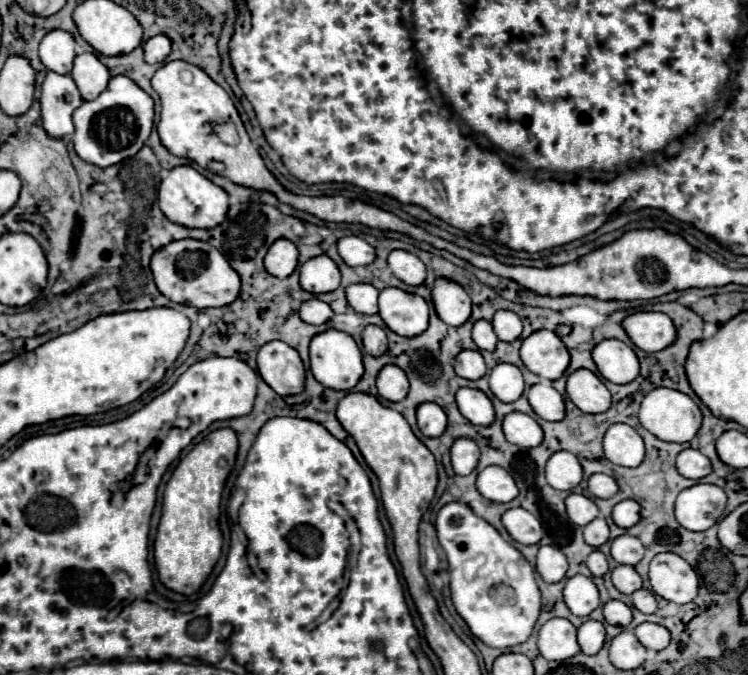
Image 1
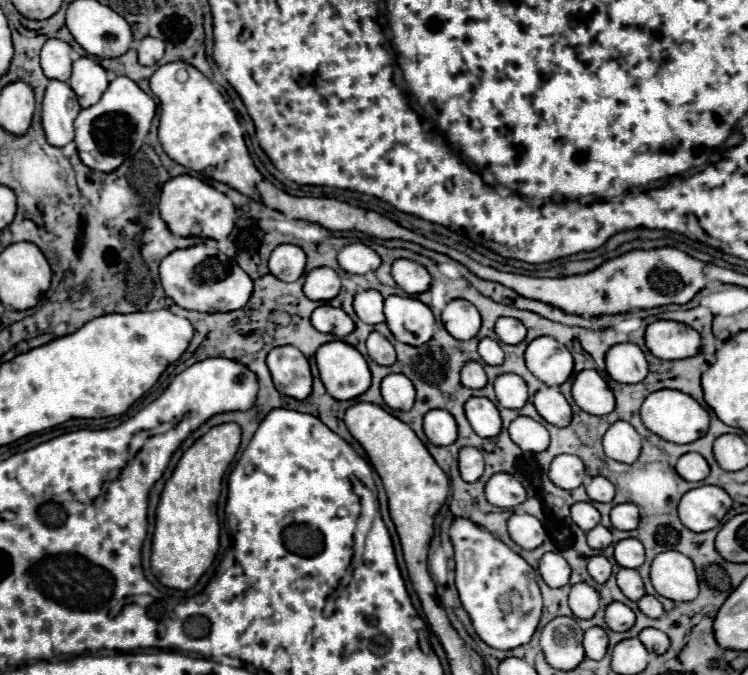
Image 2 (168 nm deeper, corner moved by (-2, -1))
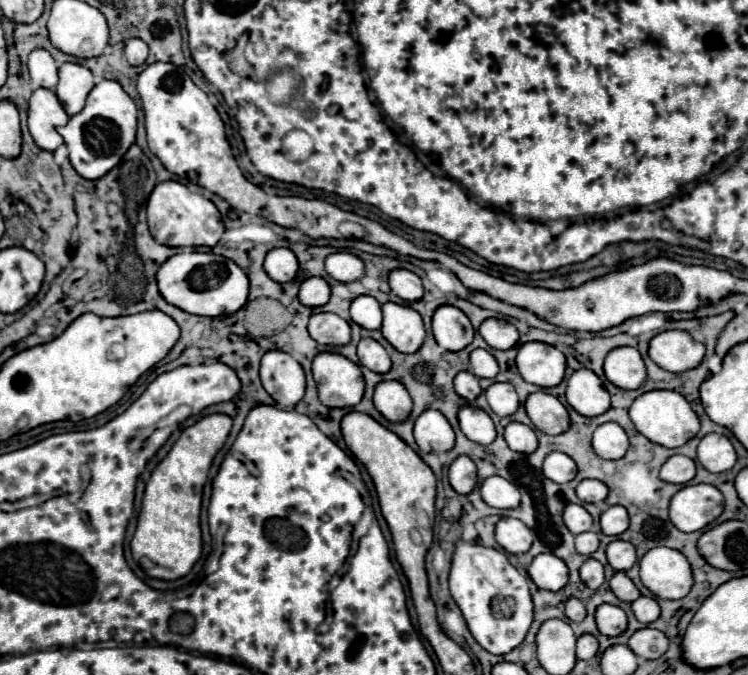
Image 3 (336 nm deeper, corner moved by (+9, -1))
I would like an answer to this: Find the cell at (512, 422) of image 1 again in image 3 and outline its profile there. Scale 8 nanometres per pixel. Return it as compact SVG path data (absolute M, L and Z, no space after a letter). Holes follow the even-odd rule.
M509 423L505 427L505 441L517 453L533 453L537 449L537 435L531 427L523 423Z

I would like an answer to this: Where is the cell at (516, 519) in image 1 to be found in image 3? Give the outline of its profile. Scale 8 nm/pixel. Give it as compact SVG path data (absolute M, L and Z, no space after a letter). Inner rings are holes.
M503 517L497 523L495 537L497 537L497 543L507 553L513 553L513 555L525 553L533 545L533 531L525 523L521 523L519 519L513 519L513 517Z

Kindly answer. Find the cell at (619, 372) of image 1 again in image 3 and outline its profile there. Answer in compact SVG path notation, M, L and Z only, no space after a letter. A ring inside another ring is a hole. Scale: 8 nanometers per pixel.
M617 347L605 357L605 377L621 389L637 389L647 379L645 361L635 347Z

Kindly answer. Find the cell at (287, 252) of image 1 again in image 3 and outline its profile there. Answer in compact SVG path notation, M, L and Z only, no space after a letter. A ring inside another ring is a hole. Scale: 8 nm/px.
M287 247L271 249L267 253L267 257L265 257L265 271L277 283L289 283L289 281L293 281L295 275L297 275L297 269L299 269L297 257Z

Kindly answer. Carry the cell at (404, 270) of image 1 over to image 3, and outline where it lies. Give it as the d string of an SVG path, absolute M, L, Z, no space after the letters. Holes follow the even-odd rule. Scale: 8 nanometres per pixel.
M397 269L397 271L391 271L389 275L389 285L391 285L391 291L403 299L403 301L419 301L423 297L423 285L421 285L421 279L411 273L411 271L405 271L405 269Z

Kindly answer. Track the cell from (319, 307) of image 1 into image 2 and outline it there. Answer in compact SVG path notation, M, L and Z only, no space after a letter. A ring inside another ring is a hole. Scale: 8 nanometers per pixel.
M330 305L316 307L316 311L312 313L312 325L318 331L332 333L336 337L346 337L348 333L354 331L352 319L342 309L336 309L336 307L330 307Z

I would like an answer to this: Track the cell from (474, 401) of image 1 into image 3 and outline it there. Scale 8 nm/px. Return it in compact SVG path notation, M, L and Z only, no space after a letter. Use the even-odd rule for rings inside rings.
M473 405L461 407L459 425L461 425L461 431L465 433L465 437L469 437L471 441L481 443L481 445L489 445L497 437L491 417L483 409L473 407Z

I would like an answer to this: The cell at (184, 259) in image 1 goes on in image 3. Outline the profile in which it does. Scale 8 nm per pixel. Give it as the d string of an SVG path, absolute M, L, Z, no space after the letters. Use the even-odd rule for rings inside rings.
M179 253L169 257L161 269L157 271L159 291L167 303L193 313L193 315L231 315L245 307L249 295L249 279L245 271L227 257L219 257L213 253Z

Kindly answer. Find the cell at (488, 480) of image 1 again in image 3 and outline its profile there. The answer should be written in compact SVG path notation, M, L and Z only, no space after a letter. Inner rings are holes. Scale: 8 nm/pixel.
M489 477L481 483L481 497L495 509L515 509L521 503L521 493L503 477Z

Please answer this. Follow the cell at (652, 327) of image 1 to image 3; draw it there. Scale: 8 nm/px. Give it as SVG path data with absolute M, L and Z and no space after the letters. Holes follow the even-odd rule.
M663 331L651 339L649 357L665 371L689 371L701 365L705 345L693 341L687 331Z

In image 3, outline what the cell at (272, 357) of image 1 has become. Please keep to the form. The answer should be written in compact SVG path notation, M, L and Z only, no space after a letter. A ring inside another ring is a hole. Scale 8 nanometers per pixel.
M269 351L261 359L261 383L265 391L283 407L293 407L305 393L301 365L285 351Z

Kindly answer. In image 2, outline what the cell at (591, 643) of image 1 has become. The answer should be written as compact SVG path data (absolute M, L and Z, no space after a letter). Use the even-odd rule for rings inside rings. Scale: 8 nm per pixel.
M590 627L584 633L584 651L588 659L602 659L608 649L608 635L602 627Z

